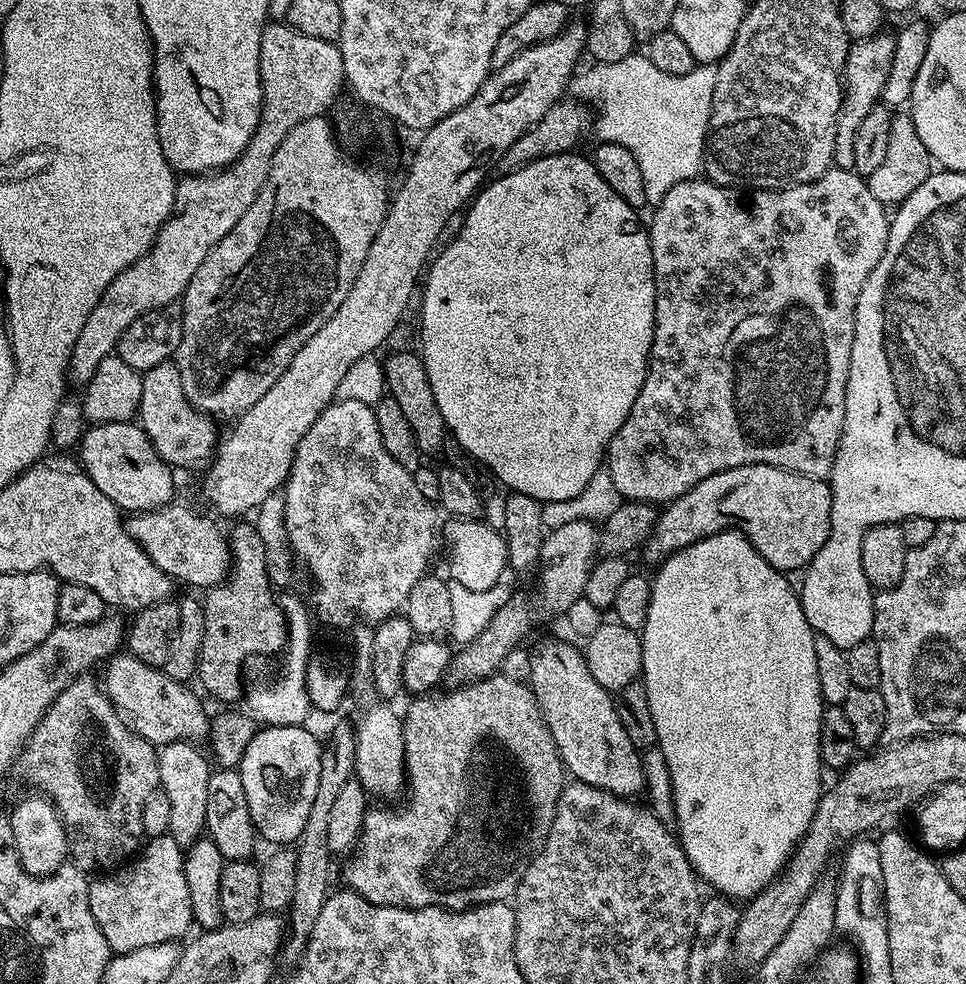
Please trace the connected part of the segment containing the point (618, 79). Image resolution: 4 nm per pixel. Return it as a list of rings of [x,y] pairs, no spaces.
[[[643,54],[627,56],[622,58],[622,62],[593,63],[591,67],[584,73],[581,71],[573,75],[570,81],[571,95],[577,101],[596,104],[594,132],[596,128],[597,141],[618,142],[618,146],[626,146],[626,150],[638,158],[638,166],[642,166],[642,182],[646,182],[648,204],[659,204],[668,190],[678,186],[678,182],[697,179],[704,166],[704,150],[716,81],[715,67],[700,64],[692,68],[690,74],[666,74],[663,70],[658,70],[658,66],[654,66],[654,62],[647,60]]]

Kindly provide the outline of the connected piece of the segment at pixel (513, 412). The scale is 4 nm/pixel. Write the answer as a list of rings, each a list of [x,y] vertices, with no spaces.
[[[560,152],[550,158],[538,158],[518,170],[497,175],[493,184],[485,183],[467,205],[460,233],[449,242],[448,248],[439,249],[440,257],[438,252],[427,265],[419,297],[418,352],[424,361],[430,390],[434,390],[434,402],[438,402],[438,410],[451,439],[453,436],[472,455],[469,457],[475,463],[489,468],[497,481],[508,487],[509,493],[526,494],[544,504],[566,502],[582,494],[586,482],[590,482],[605,463],[609,442],[614,434],[618,434],[622,422],[626,422],[630,406],[634,406],[634,398],[638,398],[638,390],[642,390],[654,334],[656,279],[645,221],[640,221],[641,213],[637,209],[622,202],[622,198],[606,186],[602,174],[598,174],[587,155],[576,155]]]

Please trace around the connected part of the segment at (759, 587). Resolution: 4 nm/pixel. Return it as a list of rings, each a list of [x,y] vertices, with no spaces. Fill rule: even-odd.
[[[725,530],[702,538],[673,552],[671,556],[664,557],[657,568],[660,569],[656,576],[651,577],[650,610],[639,633],[641,666],[642,679],[650,702],[650,714],[654,714],[656,744],[662,750],[662,758],[670,772],[674,828],[697,877],[707,887],[709,884],[713,893],[726,896],[733,902],[747,902],[763,892],[784,871],[796,851],[797,844],[807,834],[822,795],[820,727],[826,705],[822,690],[818,686],[818,657],[814,655],[817,635],[810,622],[806,622],[799,595],[790,586],[787,575],[770,566],[770,562],[766,562],[766,558],[762,558],[762,554],[758,554],[758,550],[754,550],[752,543],[740,532]]]

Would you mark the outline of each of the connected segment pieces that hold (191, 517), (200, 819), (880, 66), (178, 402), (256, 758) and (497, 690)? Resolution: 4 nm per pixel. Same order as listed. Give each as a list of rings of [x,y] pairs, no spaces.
[[[169,502],[162,508],[129,515],[126,520],[129,535],[133,536],[149,555],[150,561],[172,578],[192,588],[215,588],[228,576],[232,567],[232,549],[229,537],[211,515],[199,516],[184,504]]]
[[[179,740],[163,745],[158,752],[159,791],[164,792],[170,802],[170,826],[167,835],[174,837],[184,850],[205,835],[206,786],[210,786],[213,774],[213,769],[208,768],[209,757],[204,757],[196,748],[199,747],[193,741]]]
[[[881,30],[875,36],[855,41],[849,47],[842,77],[844,103],[840,106],[840,117],[836,123],[836,141],[832,155],[837,168],[854,169],[854,134],[858,134],[858,125],[861,124],[862,118],[866,118],[866,114],[870,114],[870,110],[881,103],[895,45],[895,35],[891,31],[888,33],[888,30]]]
[[[175,363],[159,364],[142,375],[142,402],[138,423],[150,438],[154,450],[173,469],[207,469],[218,449],[215,419],[199,412],[182,390],[182,378]]]
[[[267,725],[257,729],[238,765],[252,825],[259,839],[276,844],[272,846],[290,846],[299,841],[318,792],[323,745],[307,728],[305,725]]]
[[[493,674],[487,676],[484,680],[477,680],[471,684],[461,684],[459,686],[449,687],[449,692],[440,692],[441,690],[432,690],[427,694],[420,694],[415,697],[416,700],[408,708],[408,716],[403,717],[404,722],[404,745],[406,746],[406,754],[404,755],[404,766],[406,769],[406,797],[408,796],[409,808],[404,808],[399,812],[398,809],[392,808],[396,806],[372,806],[364,816],[364,831],[354,849],[347,857],[348,865],[344,868],[344,880],[349,889],[357,892],[362,898],[366,898],[371,904],[389,904],[395,908],[451,908],[453,910],[463,910],[466,908],[479,908],[481,904],[499,904],[507,901],[509,898],[515,897],[518,882],[522,882],[522,874],[526,874],[528,864],[532,861],[532,857],[540,850],[540,845],[544,843],[547,836],[552,819],[556,813],[556,799],[560,796],[560,791],[564,789],[566,783],[566,769],[563,762],[560,761],[558,750],[554,746],[554,738],[550,734],[550,730],[546,726],[546,722],[540,713],[540,707],[536,705],[536,699],[532,693],[531,687],[527,683],[519,684],[516,680],[511,680],[505,674]]]

